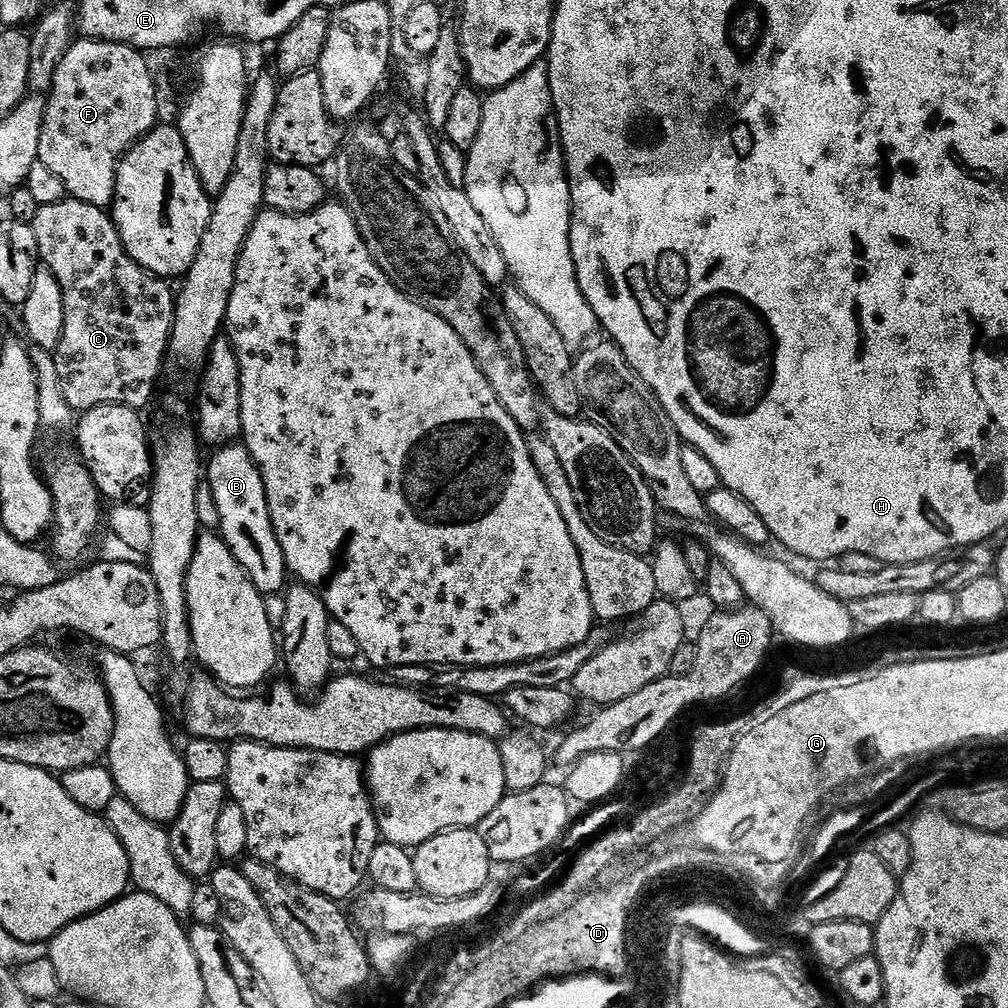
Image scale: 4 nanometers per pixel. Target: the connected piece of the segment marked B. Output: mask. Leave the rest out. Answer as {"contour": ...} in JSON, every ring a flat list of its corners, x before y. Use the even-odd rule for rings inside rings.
{"contour":[[240,442,217,448,211,455,212,461,206,464,206,483,214,490,214,502,218,502,219,535,224,537,228,549,261,594,283,593,284,579,290,576,288,563,274,534,266,486,254,458]]}

